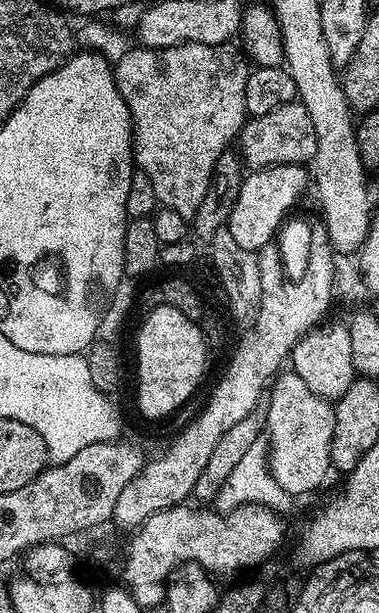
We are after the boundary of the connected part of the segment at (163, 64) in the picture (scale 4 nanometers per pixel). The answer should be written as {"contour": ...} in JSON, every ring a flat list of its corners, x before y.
{"contour":[[184,42,181,46,168,46,157,50,130,48,123,56,123,60,119,60,113,66,113,75,115,76,115,84,119,88,119,96,123,96,127,108,131,112,131,120,133,121,133,160,136,169,143,171,151,179,151,188,155,188,155,196,162,207,174,209,175,212,179,212,181,216,188,220,192,220,195,212,199,212,199,204,203,204,203,196,207,196,207,188,211,184,215,160,219,160,219,156,225,150,230,149,231,143,229,141,232,138,234,141,240,135,241,127,247,121,245,89,247,88,247,76,251,66,245,54,236,45,234,46,233,44,220,46,219,44]]}

